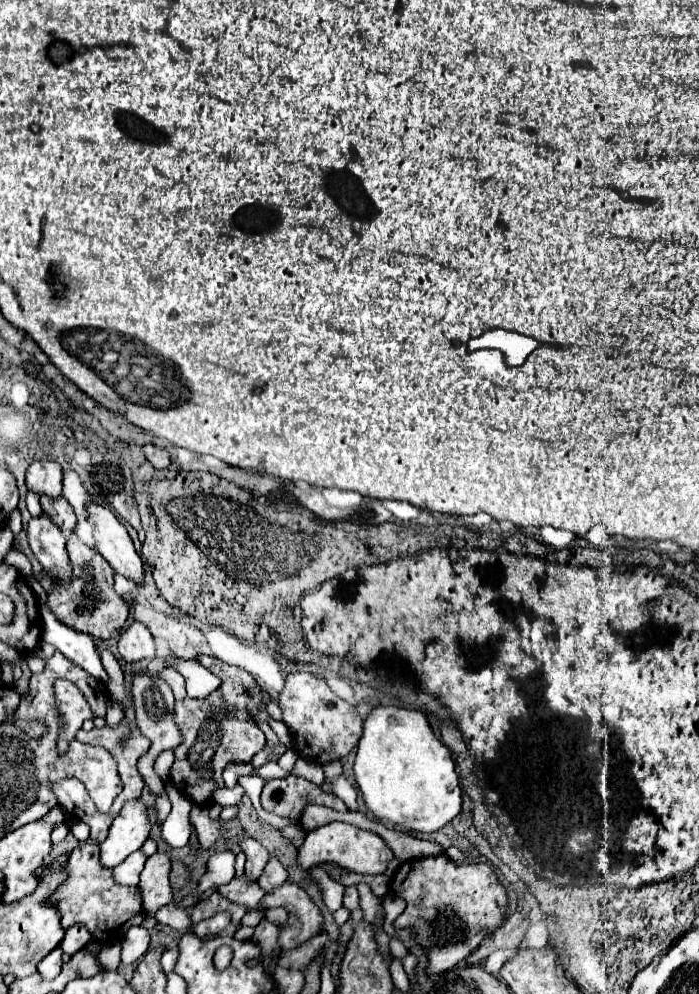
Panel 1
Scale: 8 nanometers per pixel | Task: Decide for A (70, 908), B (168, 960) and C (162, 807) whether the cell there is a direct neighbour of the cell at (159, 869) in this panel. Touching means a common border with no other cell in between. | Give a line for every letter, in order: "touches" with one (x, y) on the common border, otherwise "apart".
A: touches (141, 899)
B: apart
C: apart

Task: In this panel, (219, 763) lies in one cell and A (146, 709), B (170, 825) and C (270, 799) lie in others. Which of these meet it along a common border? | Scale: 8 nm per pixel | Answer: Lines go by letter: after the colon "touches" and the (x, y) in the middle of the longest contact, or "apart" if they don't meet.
A: touches (177, 725)
B: touches (180, 790)
C: apart

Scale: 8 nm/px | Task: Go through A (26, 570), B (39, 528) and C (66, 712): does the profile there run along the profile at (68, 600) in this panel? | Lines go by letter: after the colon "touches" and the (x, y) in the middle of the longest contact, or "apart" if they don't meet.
A: apart
B: touches (70, 564)
C: apart

